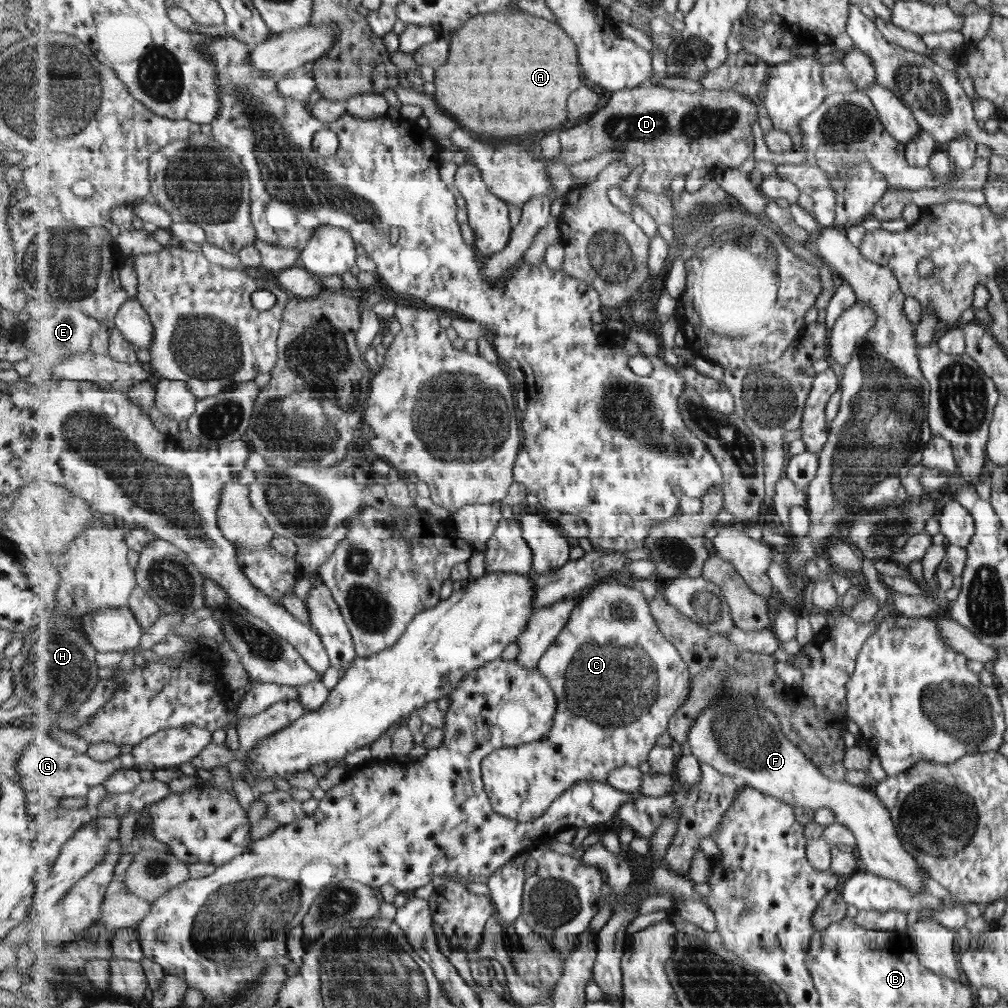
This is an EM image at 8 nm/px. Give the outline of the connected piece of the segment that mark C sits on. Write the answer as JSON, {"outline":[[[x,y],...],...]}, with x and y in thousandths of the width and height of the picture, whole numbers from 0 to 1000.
{"outline":[[[608,576],[596,577],[584,583],[576,592],[576,599],[566,607],[564,617],[553,631],[553,635],[545,641],[543,647],[537,652],[534,661],[536,667],[544,672],[548,677],[549,686],[554,693],[554,706],[550,720],[547,722],[547,728],[541,735],[533,737],[519,738],[517,741],[499,742],[490,745],[486,750],[480,753],[478,766],[480,768],[480,779],[488,795],[488,802],[495,809],[505,812],[513,816],[527,816],[540,810],[548,798],[555,793],[564,781],[574,775],[592,775],[602,777],[604,766],[614,761],[630,760],[634,762],[638,756],[643,756],[645,747],[651,742],[652,732],[662,726],[667,711],[676,703],[676,700],[683,694],[686,686],[686,669],[684,661],[671,639],[660,632],[656,627],[652,614],[646,610],[646,600],[638,591],[636,585],[627,583]]]}

